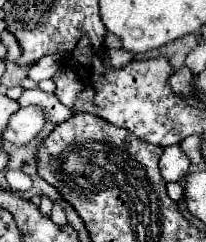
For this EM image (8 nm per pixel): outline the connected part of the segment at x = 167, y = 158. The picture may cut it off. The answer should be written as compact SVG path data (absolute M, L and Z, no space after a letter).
M180 145L164 149L164 153L160 157L160 173L162 173L164 181L180 181L182 177L186 177L188 167L190 167L190 159L180 149Z

